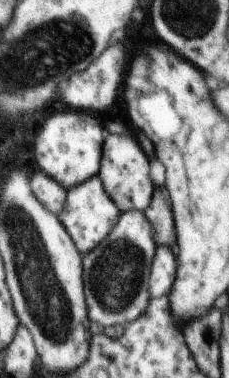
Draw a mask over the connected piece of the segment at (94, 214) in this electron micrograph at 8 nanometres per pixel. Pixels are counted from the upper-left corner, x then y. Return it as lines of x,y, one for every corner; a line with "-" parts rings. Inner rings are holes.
99,176
91,177
89,181
75,185
67,190
65,209
58,214
63,227
71,236
73,243
82,255
94,251
94,249
111,233
117,225
120,217
120,209
113,203
113,200
105,189

